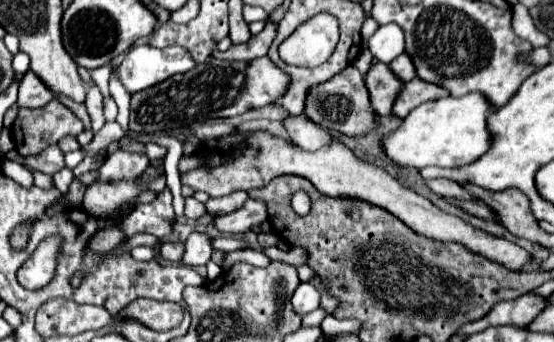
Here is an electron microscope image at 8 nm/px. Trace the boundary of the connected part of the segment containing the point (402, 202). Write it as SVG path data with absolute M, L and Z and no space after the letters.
M255 133L245 139L241 147L235 149L237 157L229 159L221 167L215 169L197 169L181 177L183 185L191 185L195 191L205 191L211 197L223 197L233 191L251 191L257 187L267 185L273 177L279 175L299 175L309 179L321 193L329 197L357 197L363 201L369 201L373 205L379 205L393 215L397 215L405 225L409 225L413 231L437 239L437 241L457 241L465 247L469 247L473 253L479 253L491 261L497 261L505 265L511 271L523 269L523 265L529 261L529 255L519 245L499 239L493 235L487 235L483 231L473 229L471 225L463 223L459 217L443 213L437 209L431 201L417 195L415 191L403 187L397 179L393 179L385 169L375 167L371 163L363 163L355 157L355 153L345 147L343 143L331 143L329 147L323 147L321 151L303 151L299 147L287 145L283 139L273 137L269 133Z

